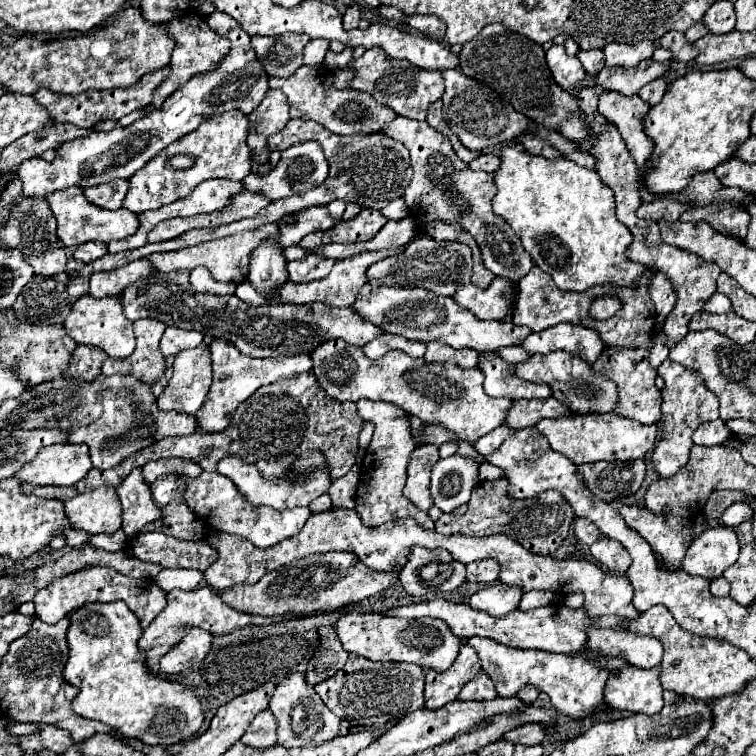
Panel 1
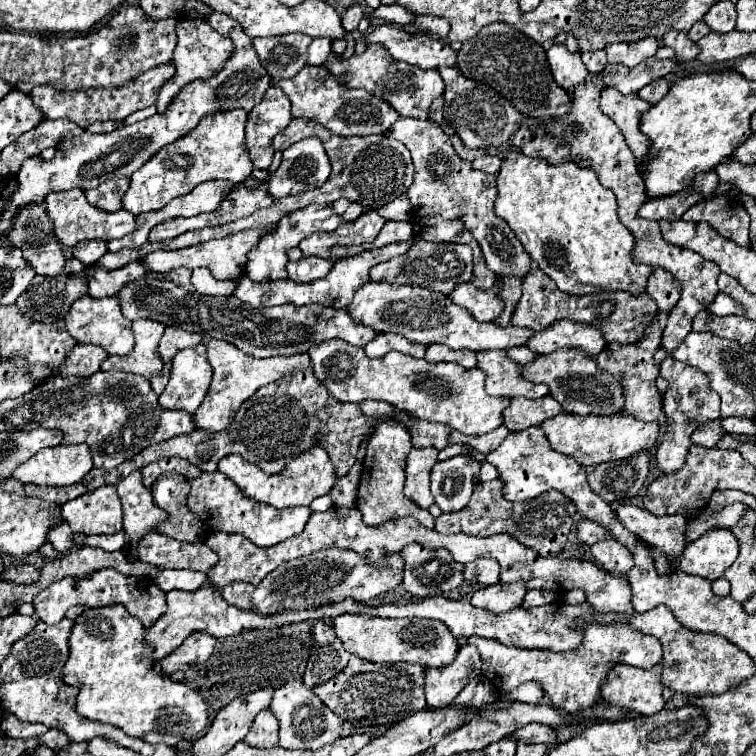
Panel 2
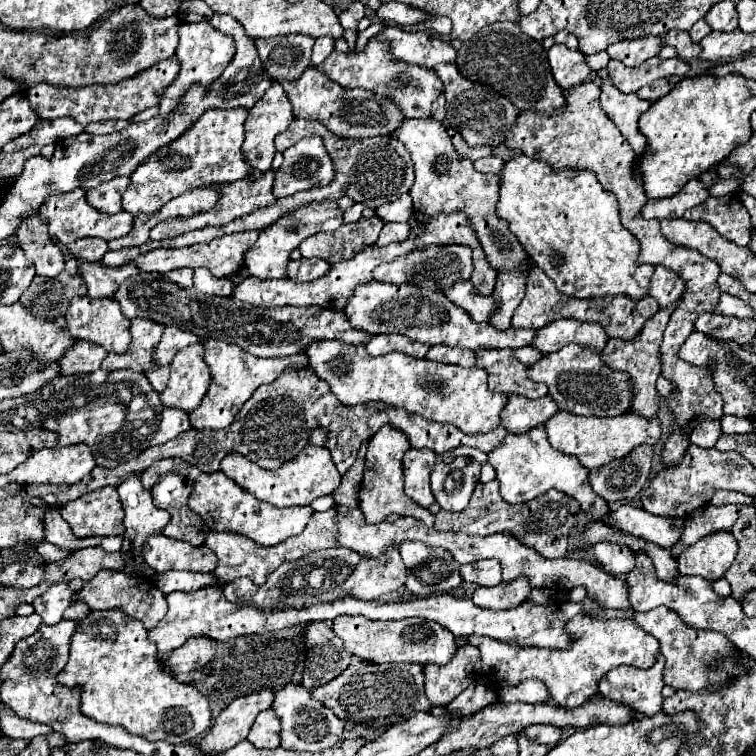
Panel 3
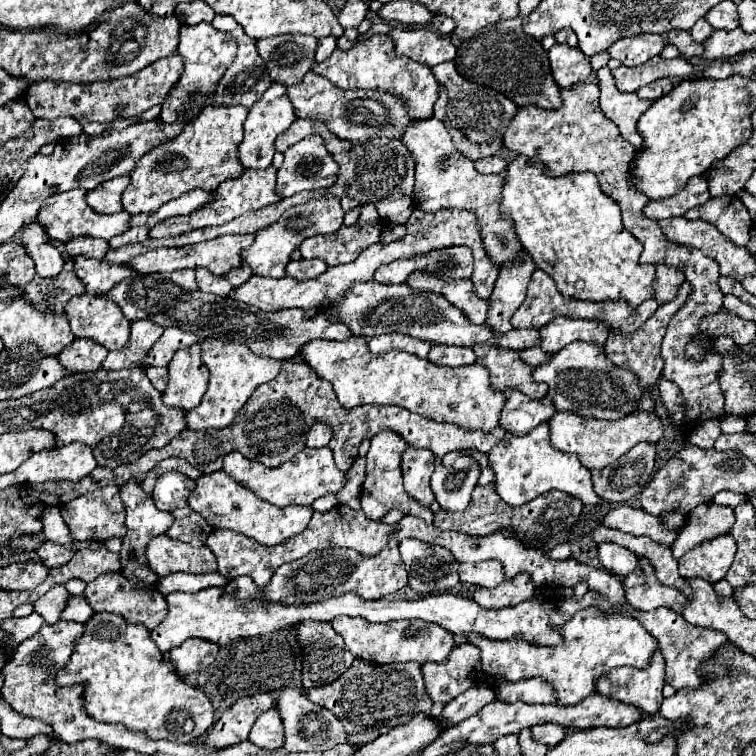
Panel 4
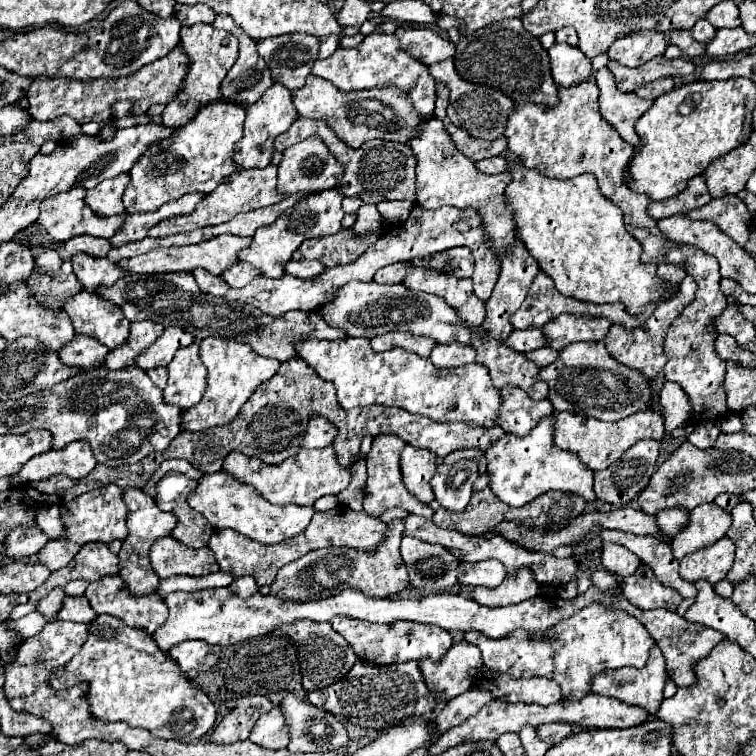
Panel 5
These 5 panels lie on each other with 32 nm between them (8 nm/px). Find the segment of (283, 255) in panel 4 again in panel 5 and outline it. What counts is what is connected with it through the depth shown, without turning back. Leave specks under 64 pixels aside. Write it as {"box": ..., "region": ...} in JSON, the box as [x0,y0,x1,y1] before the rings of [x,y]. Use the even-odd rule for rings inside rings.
{"box":[238,188,344,278],"region":[[[334,188],[304,196],[298,204],[284,210],[276,218],[276,222],[258,228],[256,234],[252,236],[252,244],[238,252],[238,260],[258,266],[258,270],[262,270],[262,274],[268,278],[280,278],[284,274],[284,264],[292,258],[292,254],[300,248],[304,240],[332,236],[342,228],[342,218],[344,218],[342,200],[344,200],[342,192]]]}

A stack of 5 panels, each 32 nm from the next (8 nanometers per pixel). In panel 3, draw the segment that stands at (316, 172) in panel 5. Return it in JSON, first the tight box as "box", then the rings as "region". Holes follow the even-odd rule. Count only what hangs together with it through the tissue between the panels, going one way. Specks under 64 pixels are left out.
{"box":[274,136,334,198],"region":[[[308,136],[284,152],[284,162],[276,170],[274,196],[284,198],[302,190],[320,188],[334,180],[334,164],[322,138]]]}

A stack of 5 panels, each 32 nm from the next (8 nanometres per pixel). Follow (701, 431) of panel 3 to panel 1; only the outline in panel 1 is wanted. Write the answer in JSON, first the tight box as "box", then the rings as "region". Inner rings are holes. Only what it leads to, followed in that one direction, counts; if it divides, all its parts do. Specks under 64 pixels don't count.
{"box":[692,418,730,446],"region":[[[718,418],[714,422],[706,422],[706,424],[698,426],[696,432],[692,434],[692,440],[694,440],[694,444],[700,444],[700,446],[718,446],[728,436],[730,436],[730,430],[724,426],[724,420]]]}

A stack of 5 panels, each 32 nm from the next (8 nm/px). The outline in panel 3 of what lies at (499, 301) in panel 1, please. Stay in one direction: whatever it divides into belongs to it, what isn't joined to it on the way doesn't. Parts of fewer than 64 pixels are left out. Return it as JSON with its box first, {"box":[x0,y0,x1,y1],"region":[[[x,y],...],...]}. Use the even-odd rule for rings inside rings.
{"box":[442,280,494,322],"region":[[[464,280],[464,282],[456,282],[452,288],[444,288],[442,290],[446,294],[446,298],[460,306],[462,310],[468,312],[468,316],[474,320],[474,322],[486,322],[490,318],[490,312],[494,308],[494,298],[492,296],[480,296],[472,282],[470,280]]]}

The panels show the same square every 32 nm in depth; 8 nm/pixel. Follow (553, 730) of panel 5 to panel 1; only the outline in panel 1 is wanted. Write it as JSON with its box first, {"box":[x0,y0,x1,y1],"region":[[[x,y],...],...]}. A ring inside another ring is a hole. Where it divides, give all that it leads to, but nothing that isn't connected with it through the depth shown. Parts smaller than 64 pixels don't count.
{"box":[502,724,548,744],"region":[[[524,724],[520,728],[514,728],[510,730],[508,734],[502,736],[502,740],[508,740],[508,742],[514,742],[514,744],[542,744],[548,740],[546,736],[546,726],[542,724]]]}

